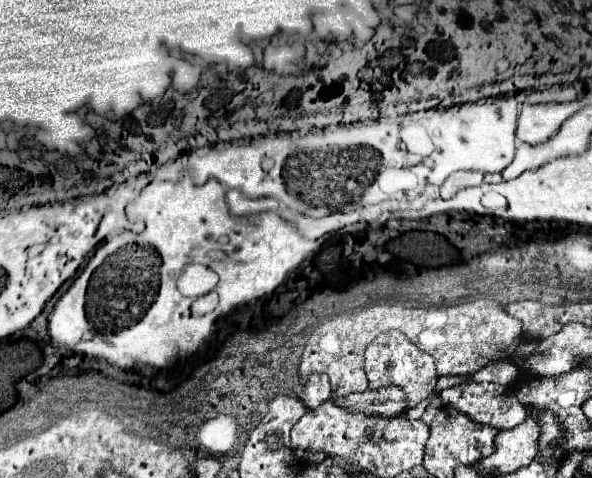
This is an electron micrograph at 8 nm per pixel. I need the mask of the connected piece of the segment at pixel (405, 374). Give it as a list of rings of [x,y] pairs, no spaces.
[[[391,330],[379,334],[365,352],[365,372],[369,378],[369,388],[379,390],[385,386],[399,386],[407,396],[407,406],[415,408],[419,402],[423,402],[437,384],[437,370],[435,360],[427,356],[427,352],[419,350],[403,332]]]

